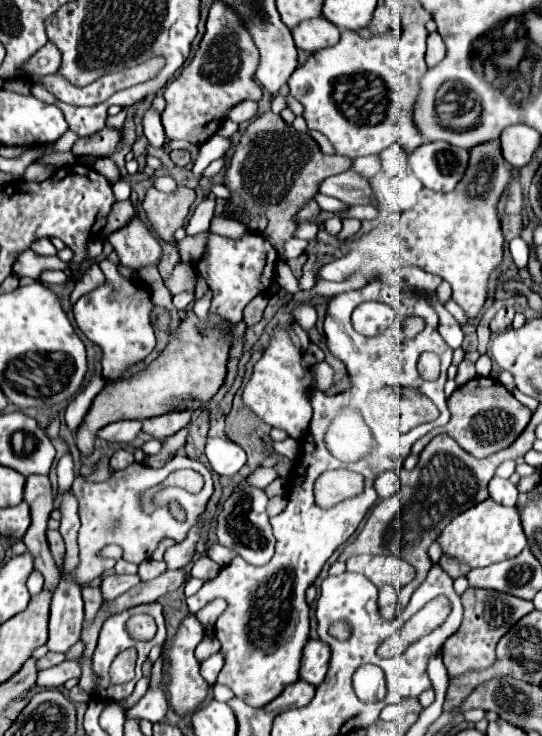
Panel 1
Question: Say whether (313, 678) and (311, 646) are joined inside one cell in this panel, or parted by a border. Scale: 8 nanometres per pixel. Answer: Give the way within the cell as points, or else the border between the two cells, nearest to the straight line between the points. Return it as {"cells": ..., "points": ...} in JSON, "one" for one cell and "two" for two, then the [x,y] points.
{"cells":"one","points":[[318,677]]}

